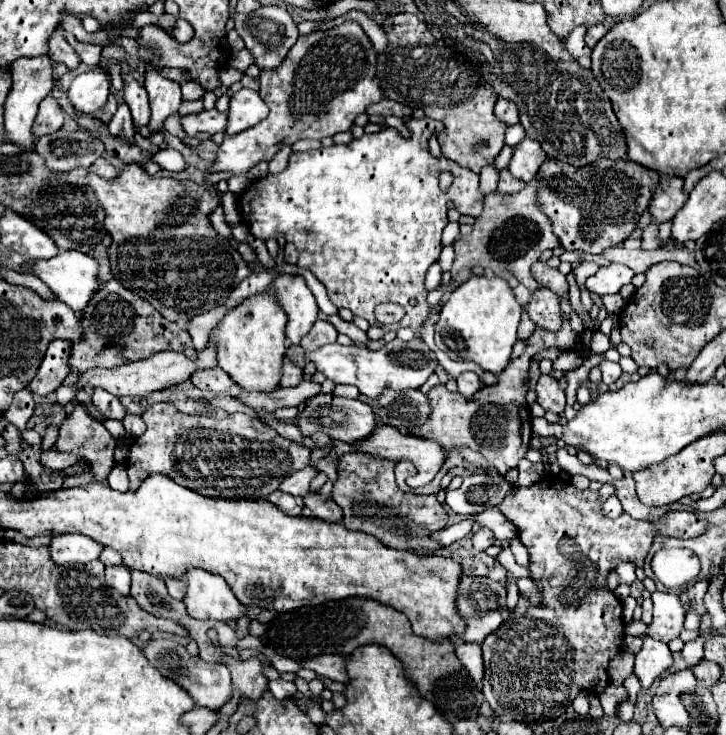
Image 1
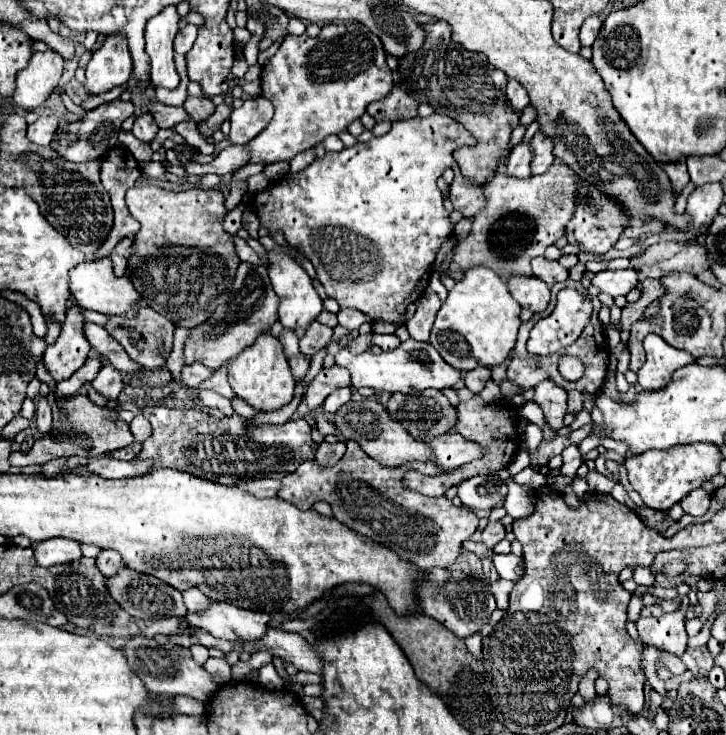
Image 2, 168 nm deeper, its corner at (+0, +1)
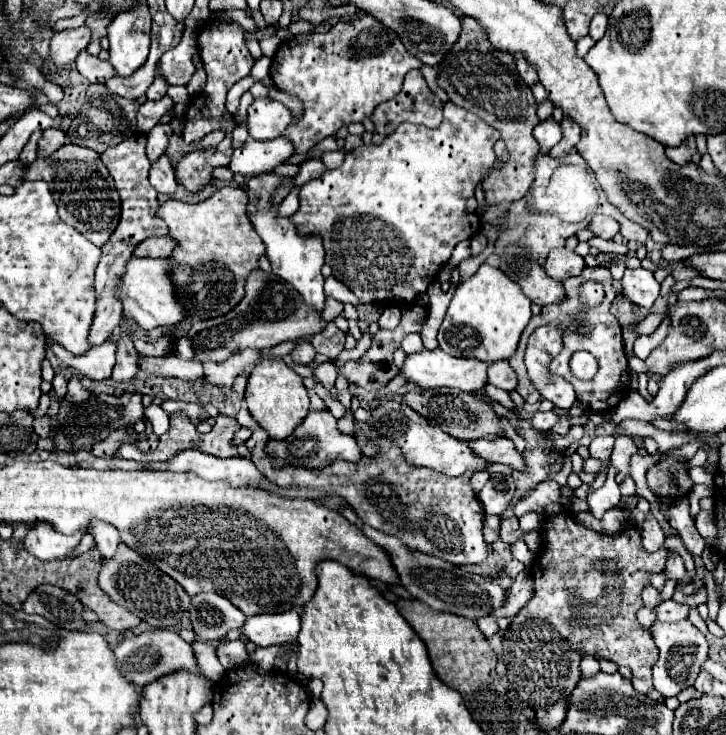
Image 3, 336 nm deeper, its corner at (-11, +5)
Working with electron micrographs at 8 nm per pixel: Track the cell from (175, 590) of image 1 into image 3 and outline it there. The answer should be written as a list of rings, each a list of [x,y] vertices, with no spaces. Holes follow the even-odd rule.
[[[210,592],[192,596],[190,620],[200,638],[220,640],[228,630],[238,630],[240,624],[244,624],[244,614],[224,596]]]

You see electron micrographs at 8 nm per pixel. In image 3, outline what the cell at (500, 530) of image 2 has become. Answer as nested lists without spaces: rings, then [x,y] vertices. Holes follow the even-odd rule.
[[[508,516],[508,518],[502,520],[502,524],[500,524],[500,540],[502,542],[512,544],[512,542],[516,542],[522,536],[524,536],[524,532],[520,530],[516,516]]]

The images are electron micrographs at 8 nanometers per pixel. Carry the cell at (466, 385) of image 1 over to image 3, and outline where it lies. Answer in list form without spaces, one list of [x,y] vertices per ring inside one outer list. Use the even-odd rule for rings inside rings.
[[[508,360],[492,362],[488,366],[488,384],[494,384],[496,388],[502,388],[506,392],[512,392],[516,388],[516,374],[510,368]]]

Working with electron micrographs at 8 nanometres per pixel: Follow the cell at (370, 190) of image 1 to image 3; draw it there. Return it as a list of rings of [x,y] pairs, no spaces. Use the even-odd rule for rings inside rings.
[[[446,102],[444,104],[444,120],[438,128],[426,128],[422,124],[400,124],[390,136],[386,136],[382,140],[382,144],[362,144],[360,148],[346,154],[340,168],[326,170],[320,178],[306,182],[298,192],[300,208],[296,210],[294,216],[290,216],[290,220],[302,236],[320,236],[324,240],[326,264],[332,268],[332,276],[336,280],[340,280],[346,288],[350,288],[358,296],[360,302],[370,302],[370,304],[372,302],[404,302],[404,304],[410,304],[410,302],[414,302],[414,298],[424,294],[426,288],[436,280],[438,270],[448,262],[454,246],[462,240],[472,238],[480,230],[478,218],[468,216],[468,212],[466,212],[466,200],[470,196],[474,196],[474,188],[478,186],[478,182],[488,174],[488,170],[496,162],[494,144],[498,138],[500,138],[500,134],[494,128],[490,128],[488,124],[484,124],[484,120],[480,120],[476,114],[464,112],[464,108],[456,108],[452,102]]]

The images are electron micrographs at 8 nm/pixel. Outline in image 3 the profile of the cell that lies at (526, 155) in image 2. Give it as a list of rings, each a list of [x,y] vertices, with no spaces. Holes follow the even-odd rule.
[[[552,118],[540,122],[540,124],[534,128],[534,138],[536,138],[538,144],[540,144],[540,154],[548,154],[550,148],[552,148],[554,144],[558,144],[560,138],[562,138],[560,124],[554,122]]]

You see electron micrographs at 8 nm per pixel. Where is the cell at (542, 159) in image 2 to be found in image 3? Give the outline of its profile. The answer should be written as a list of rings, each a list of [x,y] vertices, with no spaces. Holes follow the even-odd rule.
[[[562,120],[562,140],[550,150],[552,158],[564,158],[570,150],[574,150],[576,140],[580,140],[580,126],[572,124],[572,120]]]

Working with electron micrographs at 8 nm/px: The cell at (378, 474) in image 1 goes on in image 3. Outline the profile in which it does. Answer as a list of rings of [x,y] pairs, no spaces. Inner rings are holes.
[[[242,406],[238,412],[238,424],[254,428],[254,434],[248,440],[254,466],[258,466],[258,470],[268,476],[278,488],[306,488],[320,490],[324,494],[336,494],[344,498],[350,508],[354,508],[354,512],[366,526],[400,538],[410,550],[418,550],[452,564],[480,564],[486,560],[488,546],[482,538],[484,508],[468,484],[474,470],[466,470],[464,474],[452,478],[432,468],[416,468],[404,464],[400,452],[396,452],[396,446],[392,442],[378,442],[378,438],[370,440],[374,446],[378,446],[378,454],[362,454],[358,462],[336,460],[334,464],[328,464],[320,470],[274,470],[268,456],[264,456],[264,440],[268,440],[268,432],[258,426],[246,406]]]

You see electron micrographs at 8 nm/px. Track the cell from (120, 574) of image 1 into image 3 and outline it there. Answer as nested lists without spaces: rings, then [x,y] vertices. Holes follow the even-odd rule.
[[[94,524],[88,532],[94,534],[96,546],[104,558],[112,558],[120,544],[120,532],[108,524]]]

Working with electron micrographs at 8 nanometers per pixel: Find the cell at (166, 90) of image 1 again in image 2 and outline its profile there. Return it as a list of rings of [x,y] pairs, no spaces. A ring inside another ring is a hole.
[[[175,6],[163,8],[145,26],[147,54],[151,58],[151,86],[153,88],[177,88],[179,74],[173,64],[173,38],[179,30],[179,14]]]

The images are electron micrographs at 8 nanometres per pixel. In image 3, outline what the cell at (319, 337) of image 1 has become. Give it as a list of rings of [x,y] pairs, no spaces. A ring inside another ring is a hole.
[[[328,322],[322,332],[312,336],[310,344],[316,348],[318,354],[336,358],[344,350],[344,338],[346,338],[346,334],[334,322]]]

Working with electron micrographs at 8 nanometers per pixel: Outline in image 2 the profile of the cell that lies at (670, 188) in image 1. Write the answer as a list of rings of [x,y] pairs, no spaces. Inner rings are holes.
[[[681,158],[681,160],[673,162],[673,164],[663,164],[663,170],[669,174],[671,184],[673,184],[675,192],[679,194],[679,192],[685,188],[685,184],[689,182],[689,174],[687,174],[687,164],[685,164],[685,158]]]

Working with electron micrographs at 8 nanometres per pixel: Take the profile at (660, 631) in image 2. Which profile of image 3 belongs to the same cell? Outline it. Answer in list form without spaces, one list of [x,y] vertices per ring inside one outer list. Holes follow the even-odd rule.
[[[654,620],[650,626],[650,634],[660,648],[660,658],[654,664],[654,688],[664,696],[676,696],[688,686],[694,686],[694,680],[700,672],[702,662],[708,658],[708,642],[704,634],[690,622],[690,620],[678,620],[678,622],[660,622]]]

